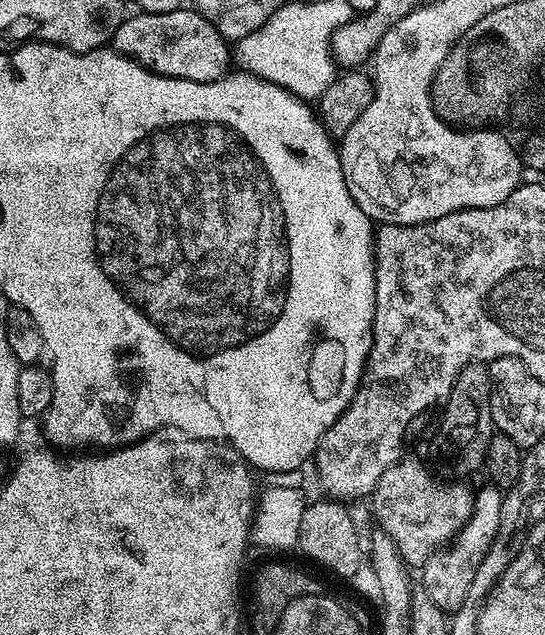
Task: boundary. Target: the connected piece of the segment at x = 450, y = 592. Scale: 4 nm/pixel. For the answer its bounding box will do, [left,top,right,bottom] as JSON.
[421,484,503,614]

